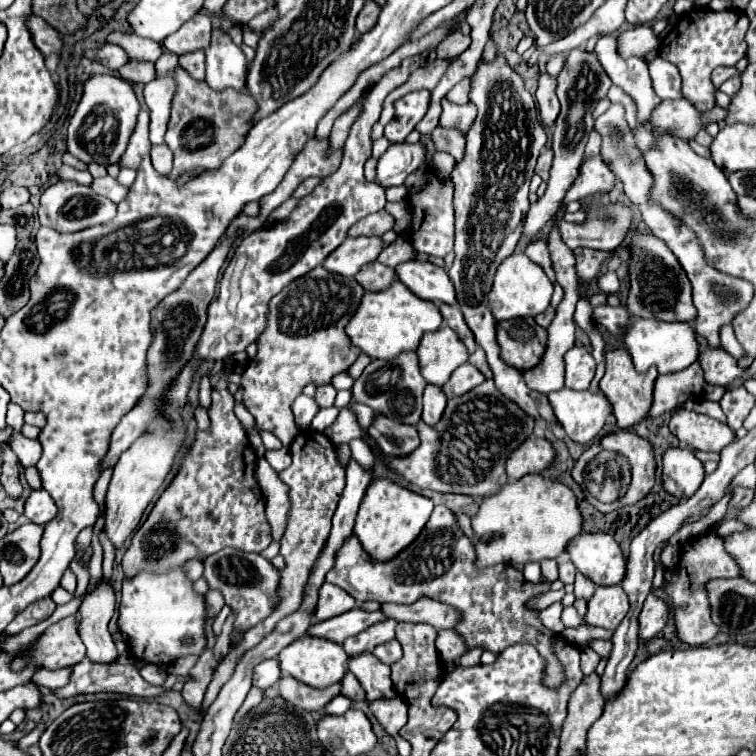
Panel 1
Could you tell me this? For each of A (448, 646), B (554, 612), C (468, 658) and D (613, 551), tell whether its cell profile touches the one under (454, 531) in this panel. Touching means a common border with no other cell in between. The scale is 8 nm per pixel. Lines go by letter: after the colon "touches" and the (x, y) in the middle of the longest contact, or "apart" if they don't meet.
A: touches (462, 637)
B: touches (545, 626)
C: touches (477, 645)
D: apart

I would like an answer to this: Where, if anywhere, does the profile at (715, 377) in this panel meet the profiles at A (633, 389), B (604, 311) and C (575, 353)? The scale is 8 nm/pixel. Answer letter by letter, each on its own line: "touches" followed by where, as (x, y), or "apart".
A: apart
B: apart
C: apart

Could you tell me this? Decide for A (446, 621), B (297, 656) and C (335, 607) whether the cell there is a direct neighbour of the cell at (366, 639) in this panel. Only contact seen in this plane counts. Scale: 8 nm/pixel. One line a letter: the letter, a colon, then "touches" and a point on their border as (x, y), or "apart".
A: touches (393, 618)
B: touches (345, 651)
C: apart

